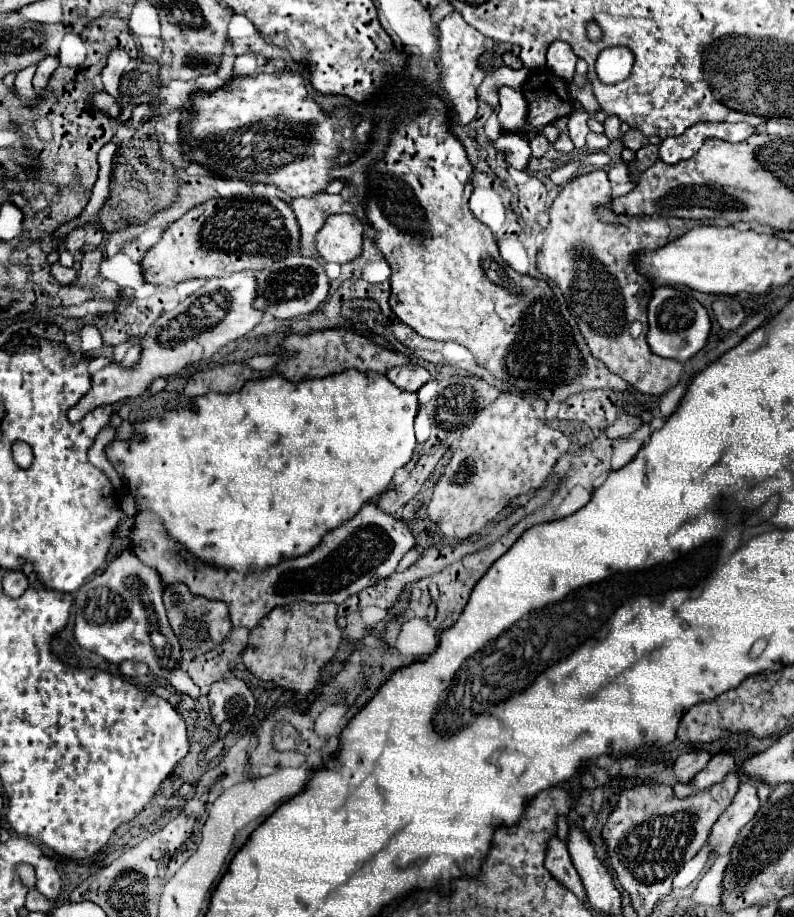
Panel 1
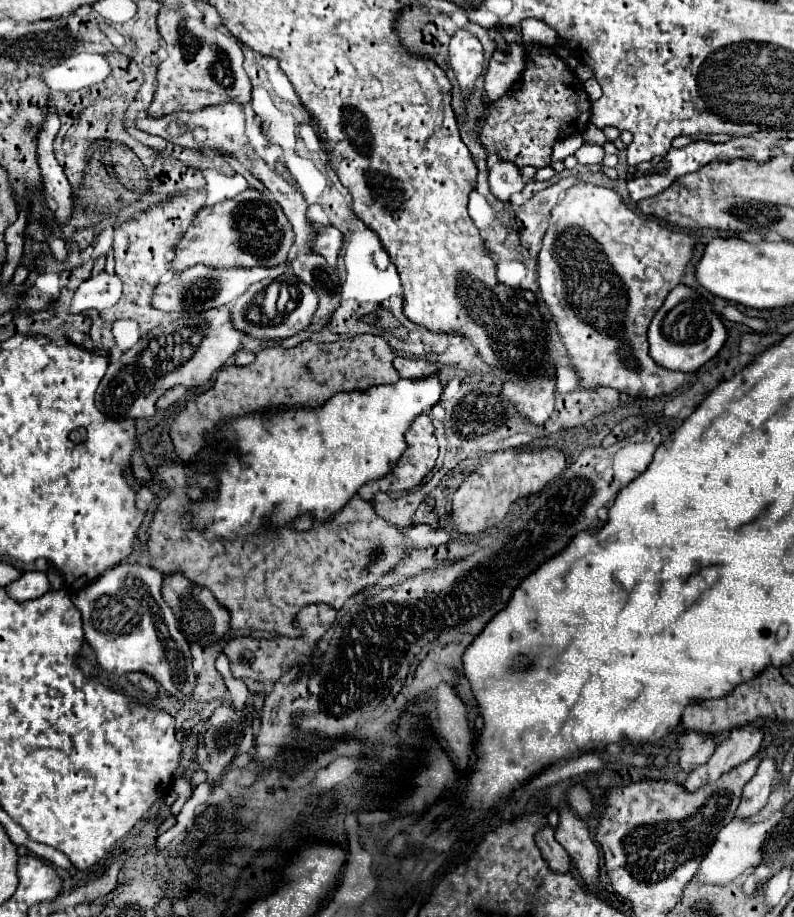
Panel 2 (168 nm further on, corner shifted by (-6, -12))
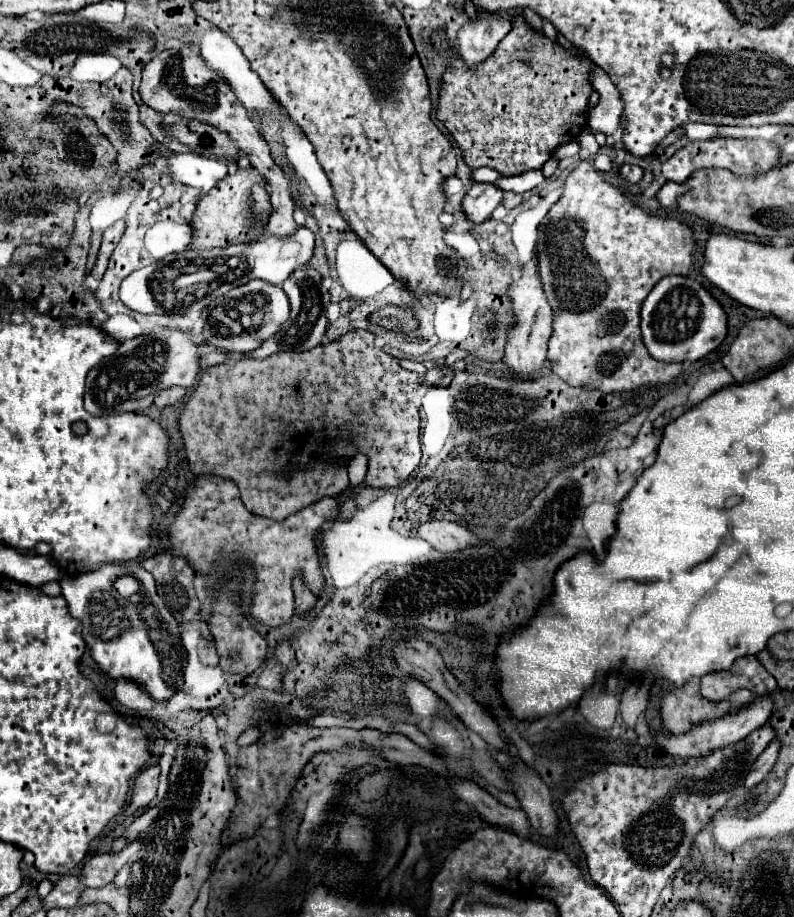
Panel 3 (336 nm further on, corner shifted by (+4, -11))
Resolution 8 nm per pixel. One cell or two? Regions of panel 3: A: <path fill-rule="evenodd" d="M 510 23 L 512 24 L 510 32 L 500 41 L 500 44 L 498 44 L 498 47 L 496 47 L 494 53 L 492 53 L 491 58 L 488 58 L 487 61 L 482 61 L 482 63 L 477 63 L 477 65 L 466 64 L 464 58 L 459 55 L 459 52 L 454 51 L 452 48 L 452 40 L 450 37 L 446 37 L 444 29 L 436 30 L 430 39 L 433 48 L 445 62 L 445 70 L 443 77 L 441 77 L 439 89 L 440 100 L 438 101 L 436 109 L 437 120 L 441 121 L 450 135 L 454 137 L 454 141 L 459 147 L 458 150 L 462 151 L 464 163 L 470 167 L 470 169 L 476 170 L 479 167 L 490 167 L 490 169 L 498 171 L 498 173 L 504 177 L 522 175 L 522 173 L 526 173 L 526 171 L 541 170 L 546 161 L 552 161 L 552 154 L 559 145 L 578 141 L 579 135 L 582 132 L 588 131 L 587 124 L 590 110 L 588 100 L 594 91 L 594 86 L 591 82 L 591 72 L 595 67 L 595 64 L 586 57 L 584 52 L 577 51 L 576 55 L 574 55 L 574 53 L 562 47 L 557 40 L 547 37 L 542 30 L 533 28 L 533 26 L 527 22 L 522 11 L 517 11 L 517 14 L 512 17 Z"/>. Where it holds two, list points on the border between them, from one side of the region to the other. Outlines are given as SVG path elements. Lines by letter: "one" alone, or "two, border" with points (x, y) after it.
A: one

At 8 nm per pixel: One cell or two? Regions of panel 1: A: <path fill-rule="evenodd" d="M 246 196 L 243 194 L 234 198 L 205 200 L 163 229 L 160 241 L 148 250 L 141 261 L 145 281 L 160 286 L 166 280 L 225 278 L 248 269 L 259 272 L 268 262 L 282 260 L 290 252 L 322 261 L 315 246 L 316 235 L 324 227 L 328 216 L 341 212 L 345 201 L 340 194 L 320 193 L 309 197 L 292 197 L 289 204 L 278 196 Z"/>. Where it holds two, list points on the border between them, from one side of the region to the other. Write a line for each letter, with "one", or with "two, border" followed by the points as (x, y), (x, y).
A: two, border (289, 204), (288, 207), (295, 216), (299, 228), (299, 242), (296, 245), (297, 251)

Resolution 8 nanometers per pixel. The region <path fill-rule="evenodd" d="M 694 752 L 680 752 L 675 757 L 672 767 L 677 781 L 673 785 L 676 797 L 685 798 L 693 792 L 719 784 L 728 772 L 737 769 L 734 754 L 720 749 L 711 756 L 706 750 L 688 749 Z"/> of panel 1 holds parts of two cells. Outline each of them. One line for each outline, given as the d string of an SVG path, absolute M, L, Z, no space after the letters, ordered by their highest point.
M688 749L694 752L688 752L684 754L684 751L680 752L678 757L675 757L672 767L673 773L677 781L688 782L696 776L697 772L703 770L710 761L711 754L706 750Z
M720 749L710 757L708 765L700 772L697 772L692 780L688 782L676 781L675 785L673 785L674 793L676 793L676 797L685 798L693 794L693 792L710 788L713 784L719 784L728 775L728 772L737 768L734 754Z

